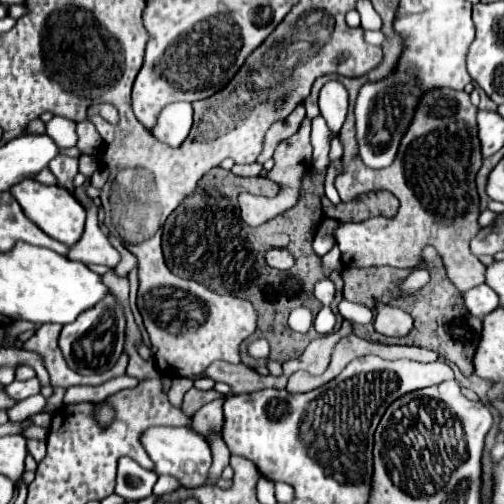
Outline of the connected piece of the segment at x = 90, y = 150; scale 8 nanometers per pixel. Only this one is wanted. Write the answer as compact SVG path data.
M88 121L78 123L78 143L76 143L76 147L82 151L82 155L94 155L94 151L98 151L100 145L102 145L102 139L100 139L98 131L94 129L94 125L88 123Z

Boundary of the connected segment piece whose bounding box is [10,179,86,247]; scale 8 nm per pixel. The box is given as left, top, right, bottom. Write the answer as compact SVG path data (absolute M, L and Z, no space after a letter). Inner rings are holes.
M26 179L18 185L14 185L12 189L12 195L18 199L22 211L26 213L26 217L30 221L34 221L48 237L54 237L56 241L64 243L64 245L74 245L80 237L82 237L82 231L84 231L84 221L86 221L86 211L84 207L76 201L76 197L72 193L68 193L64 187L58 187L58 185L42 185L34 179Z

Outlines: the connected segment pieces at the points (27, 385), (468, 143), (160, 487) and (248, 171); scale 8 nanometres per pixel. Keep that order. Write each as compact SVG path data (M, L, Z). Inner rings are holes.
M30 379L30 381L14 381L10 385L4 387L4 393L14 399L14 401L22 401L26 397L32 397L40 391L40 381L38 379Z
M428 91L422 97L408 135L402 139L398 159L386 169L368 169L362 167L362 161L358 159L358 143L354 143L354 109L348 109L346 121L338 133L344 145L344 169L334 179L340 199L348 203L368 191L390 191L398 197L400 206L394 220L376 217L372 221L354 223L354 227L346 227L352 233L336 233L345 268L410 267L412 271L408 279L402 281L402 287L404 291L418 291L430 281L426 267L420 265L424 245L432 245L444 261L450 283L458 291L484 283L486 267L470 251L470 239L480 231L474 177L482 165L482 155L476 111L478 109L470 103L470 95L464 91Z
M160 475L160 477L158 477L158 483L154 485L154 493L156 493L156 495L166 495L166 493L176 491L178 487L180 487L180 483L178 483L176 479L172 479L170 475L168 475L168 477L166 477L166 475L164 475L164 477Z
M252 163L252 165L234 165L232 167L232 173L240 175L240 177L256 177L256 175L260 175L260 171L262 171L262 165L258 165L258 163Z

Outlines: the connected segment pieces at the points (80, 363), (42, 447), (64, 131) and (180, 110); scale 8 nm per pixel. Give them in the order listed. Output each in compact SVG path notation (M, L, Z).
M108 293L102 301L90 307L90 311L84 311L82 315L78 315L74 323L68 323L62 329L58 343L72 371L80 375L94 375L94 373L104 373L114 367L114 363L118 361L118 355L124 349L124 339L126 339L124 307L116 301L112 293Z
M28 439L26 441L26 447L28 447L28 453L40 463L42 457L46 455L46 441L38 441L38 439Z
M54 117L46 123L46 135L56 141L58 147L74 147L76 139L76 123L64 117Z
M170 103L160 111L151 133L172 147L179 147L188 136L190 127L192 127L192 105Z

